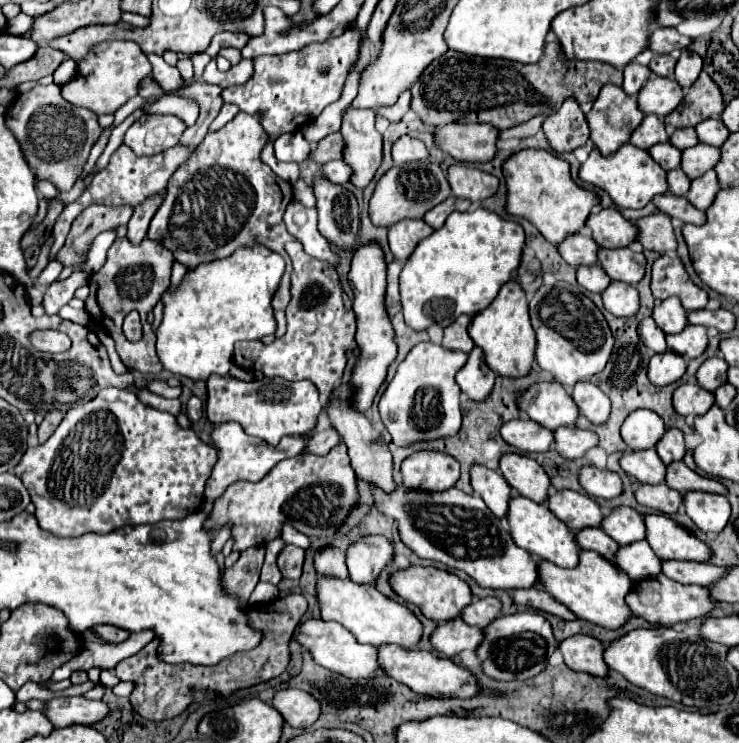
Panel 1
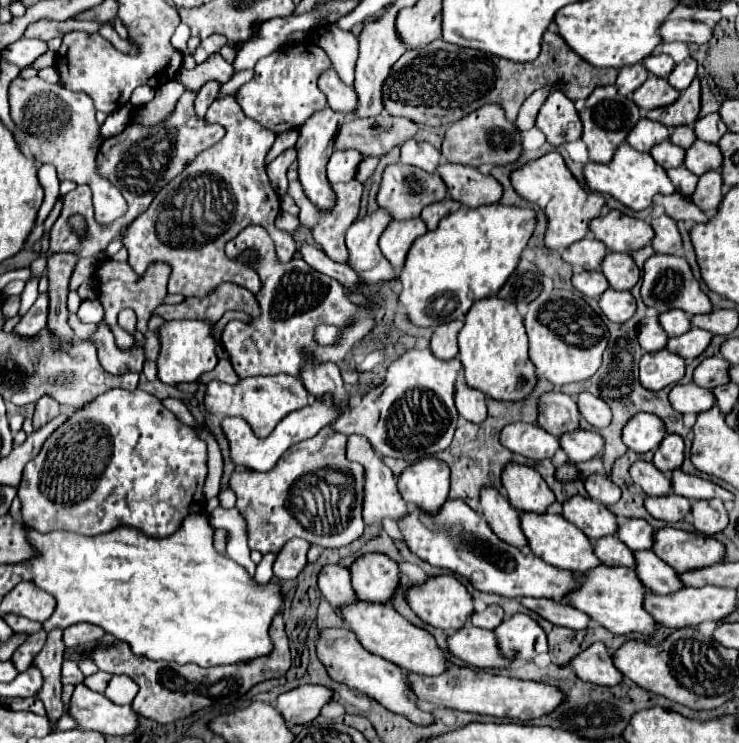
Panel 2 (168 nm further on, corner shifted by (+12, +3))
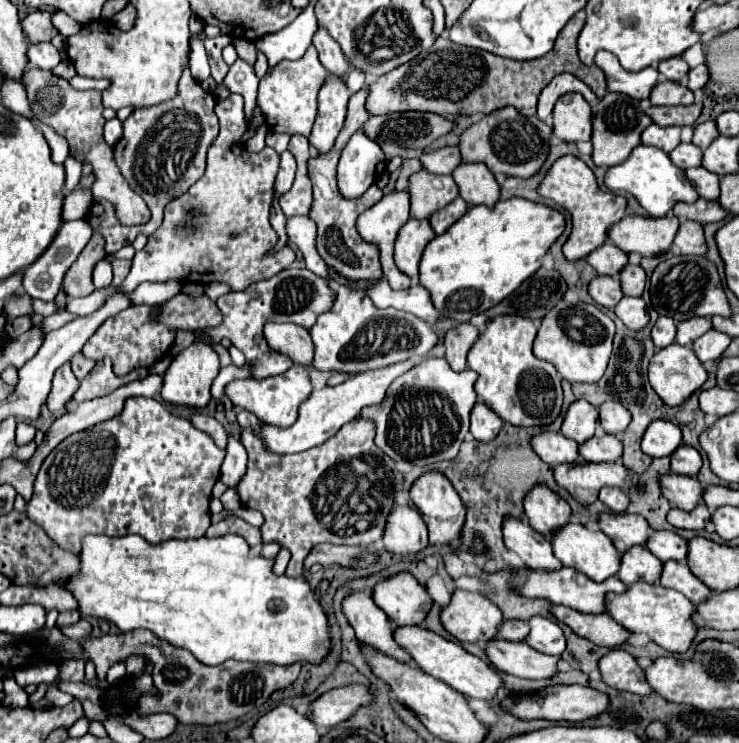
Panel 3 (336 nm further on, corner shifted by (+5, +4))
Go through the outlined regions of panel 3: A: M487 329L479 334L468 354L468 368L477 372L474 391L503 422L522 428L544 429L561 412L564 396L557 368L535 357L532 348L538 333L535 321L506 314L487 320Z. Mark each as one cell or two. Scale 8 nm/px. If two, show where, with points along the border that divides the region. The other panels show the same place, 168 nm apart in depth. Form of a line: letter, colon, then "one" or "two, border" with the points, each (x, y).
A: one

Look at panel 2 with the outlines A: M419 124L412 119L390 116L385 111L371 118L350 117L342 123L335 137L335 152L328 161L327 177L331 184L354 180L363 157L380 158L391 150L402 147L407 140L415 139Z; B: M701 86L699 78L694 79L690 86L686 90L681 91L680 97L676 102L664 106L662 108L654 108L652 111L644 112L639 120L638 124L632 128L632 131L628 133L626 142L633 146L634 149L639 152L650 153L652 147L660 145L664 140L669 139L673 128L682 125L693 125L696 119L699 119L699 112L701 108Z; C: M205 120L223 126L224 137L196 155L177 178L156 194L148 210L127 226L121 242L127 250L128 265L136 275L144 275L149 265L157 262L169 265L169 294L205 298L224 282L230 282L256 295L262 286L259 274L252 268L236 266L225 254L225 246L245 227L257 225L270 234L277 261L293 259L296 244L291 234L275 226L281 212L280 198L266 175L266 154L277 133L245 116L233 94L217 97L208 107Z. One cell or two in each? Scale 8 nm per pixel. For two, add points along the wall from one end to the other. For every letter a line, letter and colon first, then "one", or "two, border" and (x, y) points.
A: two, border (335, 149), (353, 148), (363, 156)
B: two, border (642, 115), (649, 119), (661, 121), (671, 130)
C: one

